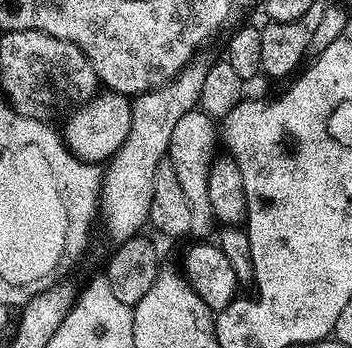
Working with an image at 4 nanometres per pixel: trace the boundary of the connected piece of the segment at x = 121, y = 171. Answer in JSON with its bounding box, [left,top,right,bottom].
[101,65,206,240]

